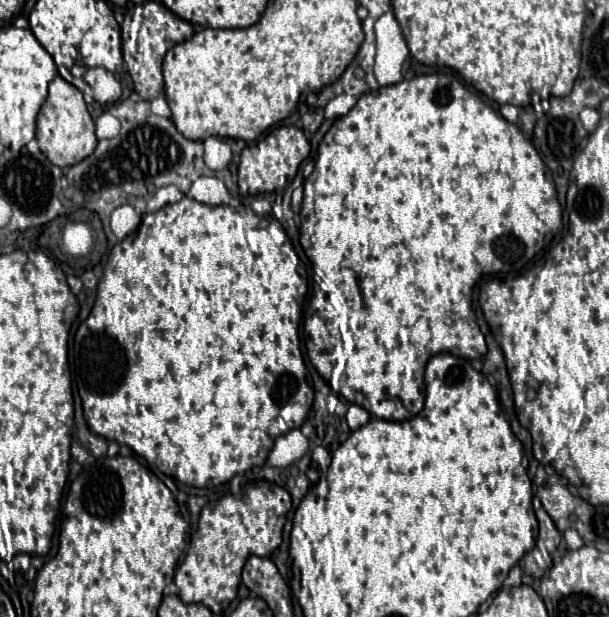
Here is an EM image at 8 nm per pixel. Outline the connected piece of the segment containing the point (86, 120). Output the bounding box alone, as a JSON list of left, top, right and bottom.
[36,75,96,167]

